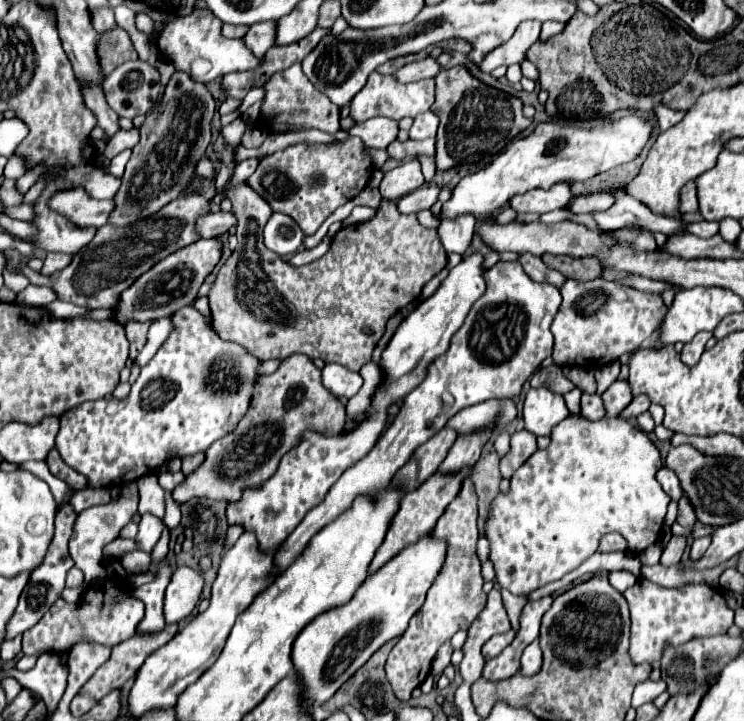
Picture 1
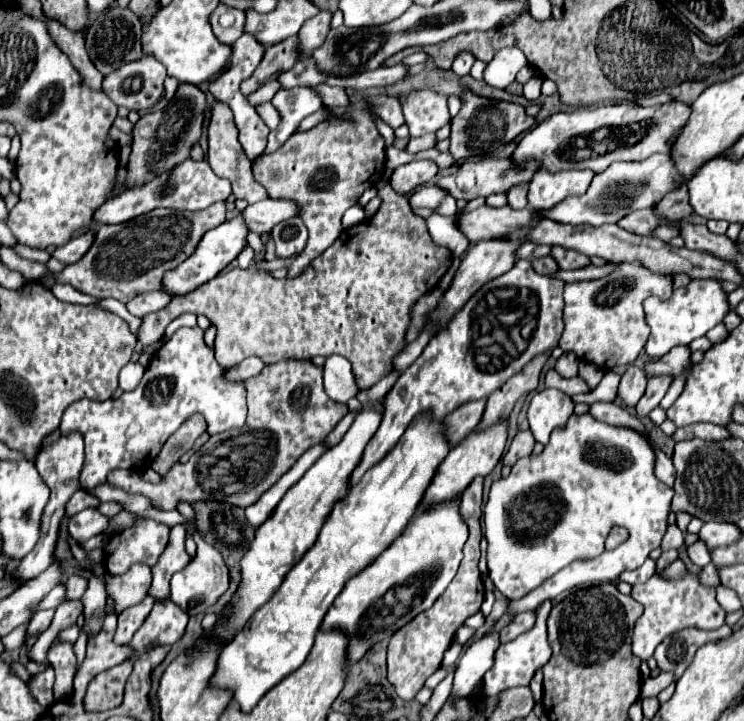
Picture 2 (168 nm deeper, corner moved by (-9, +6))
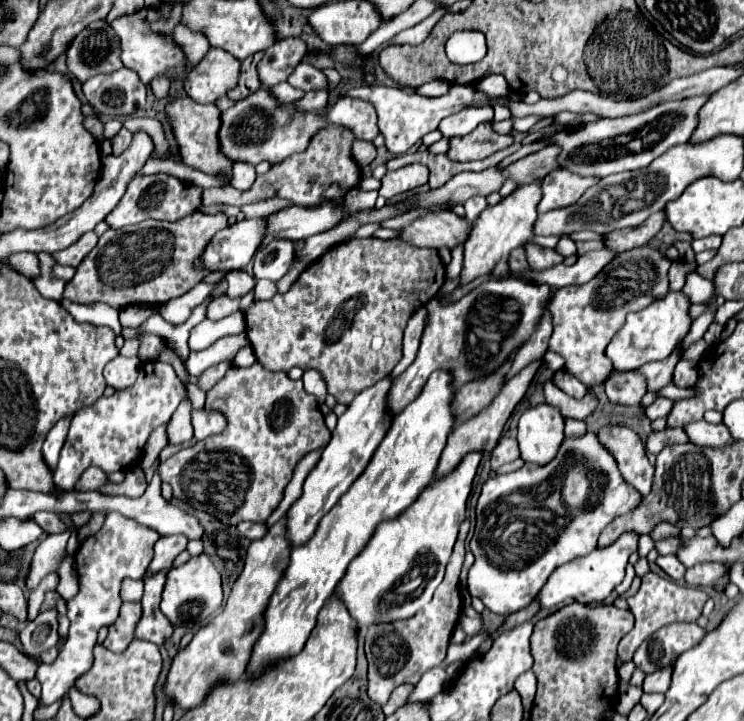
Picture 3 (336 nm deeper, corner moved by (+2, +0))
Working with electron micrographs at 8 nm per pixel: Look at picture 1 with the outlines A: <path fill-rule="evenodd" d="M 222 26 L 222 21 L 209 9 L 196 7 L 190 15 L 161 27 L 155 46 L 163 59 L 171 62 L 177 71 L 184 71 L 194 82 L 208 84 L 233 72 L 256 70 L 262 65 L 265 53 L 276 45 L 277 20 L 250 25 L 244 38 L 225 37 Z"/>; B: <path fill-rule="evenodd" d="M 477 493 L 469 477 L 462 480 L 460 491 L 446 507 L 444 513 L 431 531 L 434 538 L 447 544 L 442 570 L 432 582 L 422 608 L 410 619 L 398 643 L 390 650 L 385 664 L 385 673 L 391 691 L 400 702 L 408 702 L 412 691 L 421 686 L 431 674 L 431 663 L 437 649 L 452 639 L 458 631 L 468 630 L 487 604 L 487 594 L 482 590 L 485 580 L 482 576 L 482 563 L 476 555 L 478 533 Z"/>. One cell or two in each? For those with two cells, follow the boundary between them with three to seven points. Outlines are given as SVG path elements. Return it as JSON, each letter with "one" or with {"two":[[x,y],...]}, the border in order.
{"A":{"two":[[243,38],[245,44],[255,54],[262,57]]},"B":"one"}

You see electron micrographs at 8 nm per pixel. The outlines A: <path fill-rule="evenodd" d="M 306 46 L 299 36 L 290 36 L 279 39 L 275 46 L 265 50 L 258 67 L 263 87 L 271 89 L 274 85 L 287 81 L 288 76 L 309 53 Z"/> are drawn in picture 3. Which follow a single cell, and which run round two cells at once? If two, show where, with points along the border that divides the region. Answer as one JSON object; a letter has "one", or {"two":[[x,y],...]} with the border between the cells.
{"A":"one"}

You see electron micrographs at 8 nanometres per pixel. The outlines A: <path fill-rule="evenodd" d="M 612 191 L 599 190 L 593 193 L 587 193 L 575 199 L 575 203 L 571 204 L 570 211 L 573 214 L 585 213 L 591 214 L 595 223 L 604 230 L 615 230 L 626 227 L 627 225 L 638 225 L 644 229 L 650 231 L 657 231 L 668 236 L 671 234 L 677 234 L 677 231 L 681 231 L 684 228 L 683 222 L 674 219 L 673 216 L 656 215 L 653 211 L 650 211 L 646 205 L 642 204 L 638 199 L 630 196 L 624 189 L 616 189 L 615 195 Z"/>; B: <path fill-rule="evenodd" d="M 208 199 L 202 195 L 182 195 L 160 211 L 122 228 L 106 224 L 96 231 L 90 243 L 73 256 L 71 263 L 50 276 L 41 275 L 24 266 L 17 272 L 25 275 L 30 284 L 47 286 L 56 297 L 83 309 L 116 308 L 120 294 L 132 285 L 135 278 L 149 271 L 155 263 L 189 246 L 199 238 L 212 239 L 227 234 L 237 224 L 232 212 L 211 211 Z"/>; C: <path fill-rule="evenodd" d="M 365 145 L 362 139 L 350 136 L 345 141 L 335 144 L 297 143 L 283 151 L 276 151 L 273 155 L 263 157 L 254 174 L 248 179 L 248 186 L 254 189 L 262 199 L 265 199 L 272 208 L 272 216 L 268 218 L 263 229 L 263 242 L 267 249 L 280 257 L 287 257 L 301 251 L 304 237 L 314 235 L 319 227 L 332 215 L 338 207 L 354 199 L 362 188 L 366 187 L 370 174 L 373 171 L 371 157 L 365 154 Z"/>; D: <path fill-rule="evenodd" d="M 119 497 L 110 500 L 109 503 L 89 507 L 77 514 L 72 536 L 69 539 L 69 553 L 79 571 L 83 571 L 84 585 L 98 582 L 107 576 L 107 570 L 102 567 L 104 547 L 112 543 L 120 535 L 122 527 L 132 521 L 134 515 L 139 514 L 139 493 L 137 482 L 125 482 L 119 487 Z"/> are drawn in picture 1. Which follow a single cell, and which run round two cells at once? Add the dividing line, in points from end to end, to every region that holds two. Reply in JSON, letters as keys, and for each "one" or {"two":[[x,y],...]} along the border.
{"A":{"two":[[615,194],[613,203],[610,206],[591,214]]},"B":{"two":[[209,210],[202,214],[194,224],[194,230],[199,237]]},"C":{"two":[[273,212],[278,211],[287,214],[305,235]]},"D":"one"}

